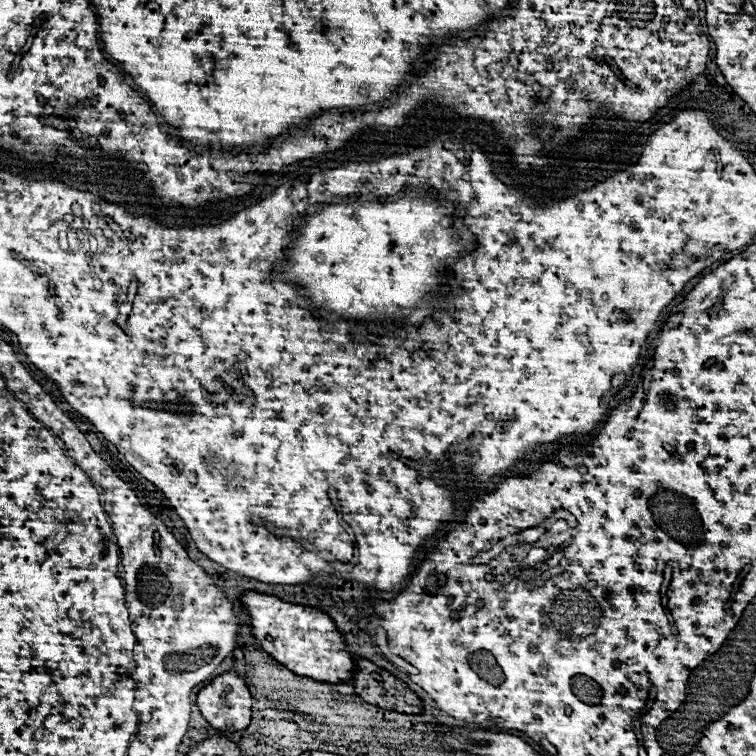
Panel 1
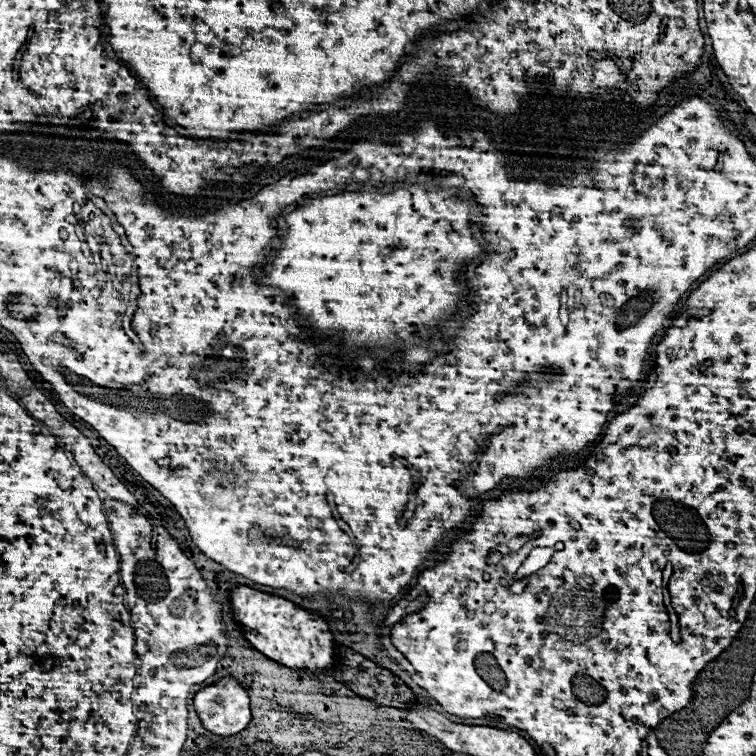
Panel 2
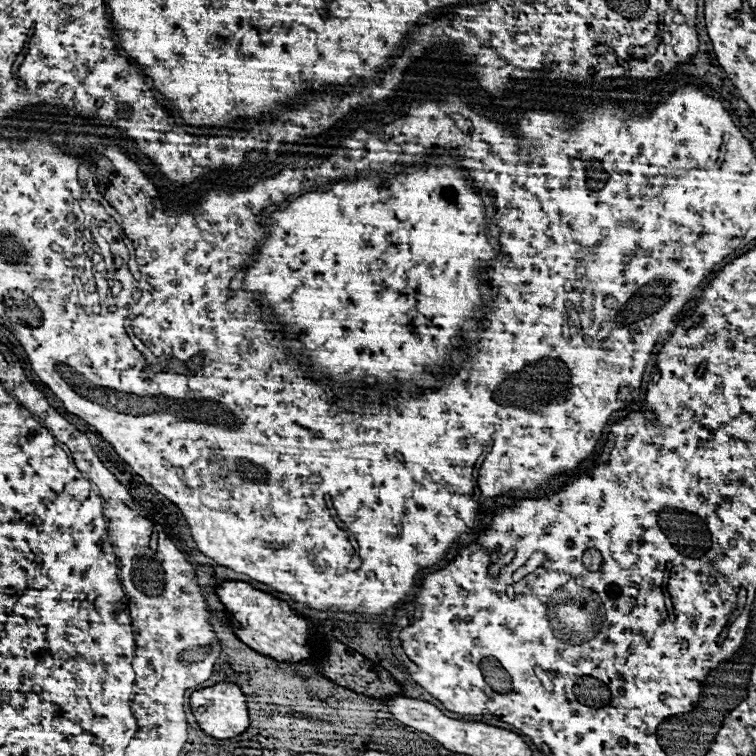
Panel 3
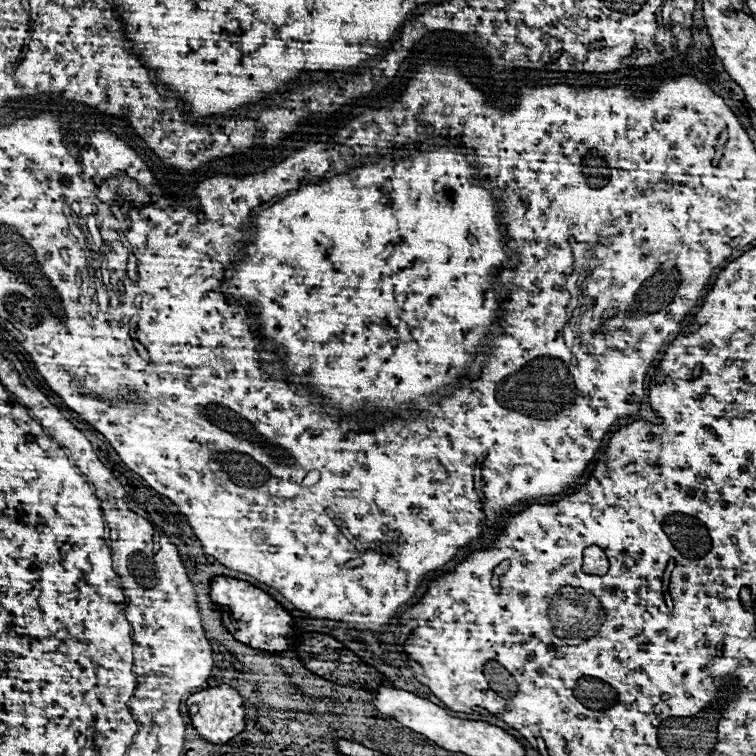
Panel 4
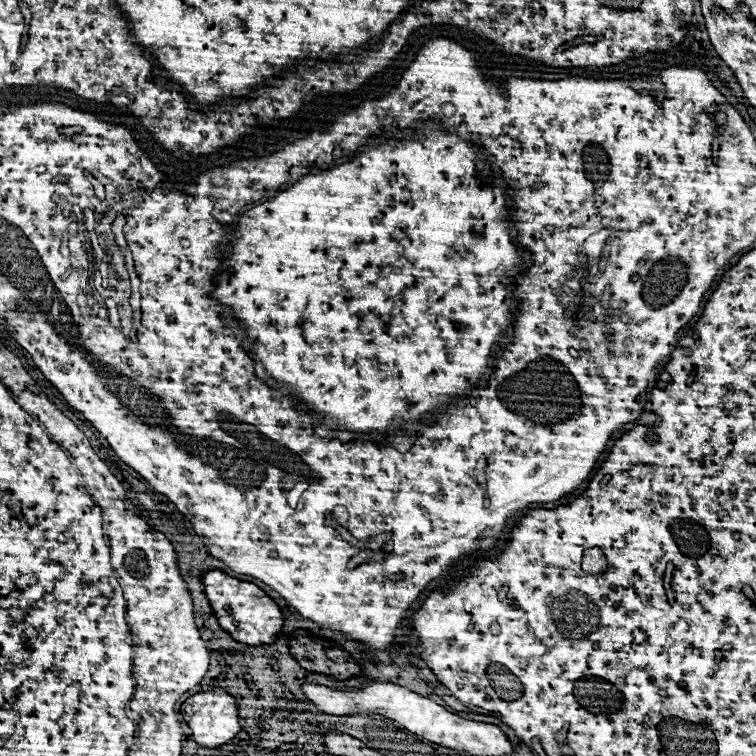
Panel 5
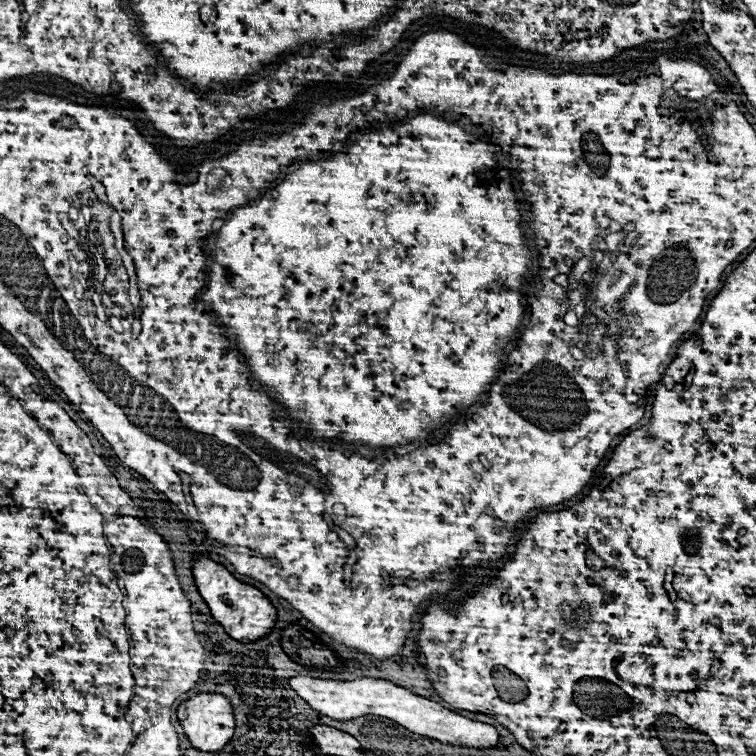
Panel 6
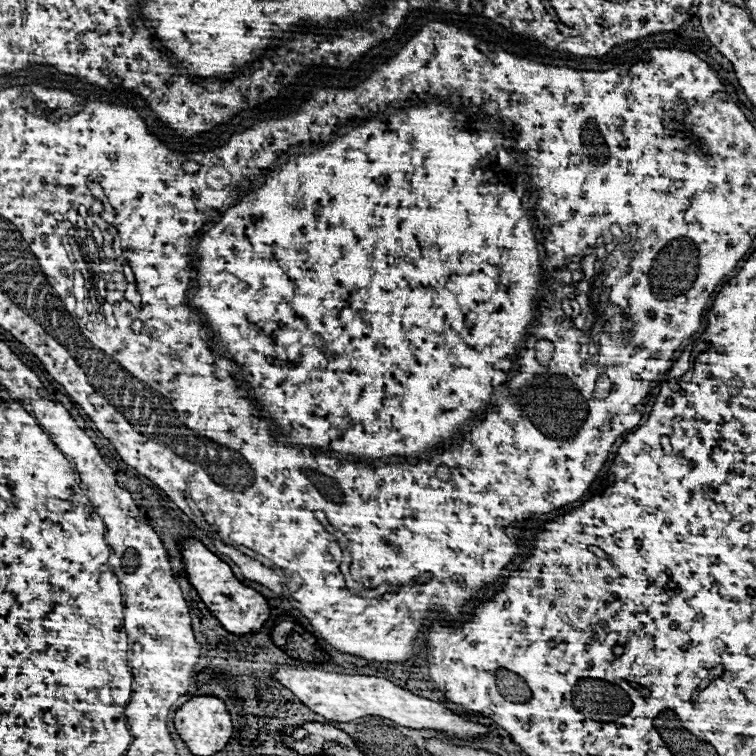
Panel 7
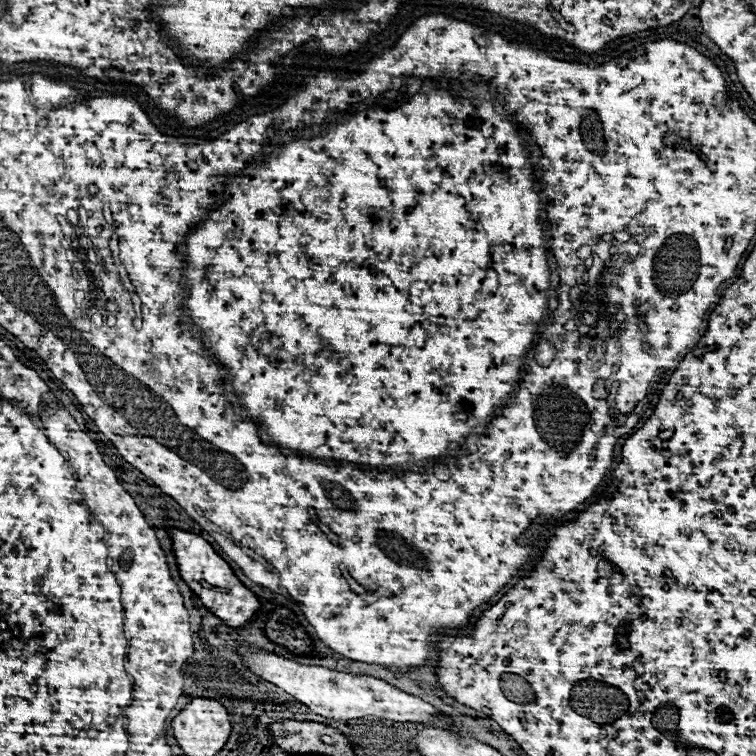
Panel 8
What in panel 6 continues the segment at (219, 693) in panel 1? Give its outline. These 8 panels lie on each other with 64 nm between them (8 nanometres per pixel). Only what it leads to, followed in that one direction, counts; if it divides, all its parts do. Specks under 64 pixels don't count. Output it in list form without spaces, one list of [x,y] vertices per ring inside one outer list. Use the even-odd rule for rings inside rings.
[[[198,694],[186,702],[182,702],[176,710],[178,722],[184,728],[190,744],[200,752],[216,752],[222,750],[234,736],[234,714],[228,698],[222,694]]]

